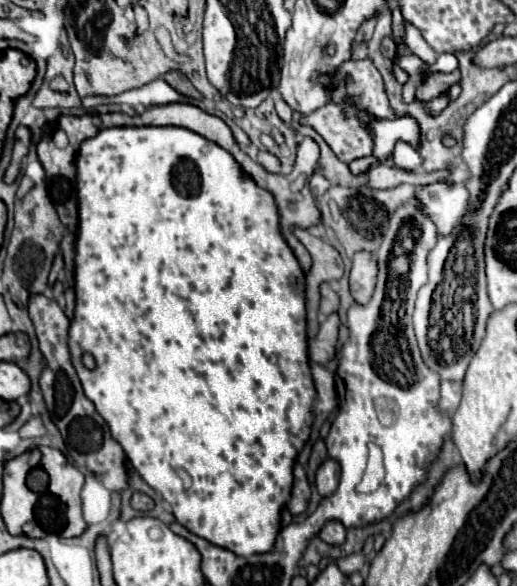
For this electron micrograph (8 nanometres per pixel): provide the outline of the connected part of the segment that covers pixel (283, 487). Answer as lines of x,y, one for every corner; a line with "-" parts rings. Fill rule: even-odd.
113,127
107,131
99,131
97,137
83,141
81,151
78,151
76,157
76,181
77,195
79,195
79,237
77,237
77,255
75,255
75,293
77,293
77,307
75,307
75,317
71,321
69,327
69,349
71,349
71,357
73,357
73,365
77,369
77,375
81,379
83,391
85,395
93,401
97,413
105,419
105,423
111,429
111,435
119,441
119,445
123,447
125,455
129,457
133,469
147,481
149,487
153,487
155,491
159,491
163,495
163,499
171,505
175,519
187,527
193,535
233,551
235,555
247,557
247,555
255,555
255,553
269,553
273,551
275,539
281,531
281,511
287,507
289,499
291,499
291,471
295,465
295,457
297,453
305,447
305,443
309,441
309,433
311,433
311,425
315,421
315,399
317,399
317,391
315,391
315,383
311,377
311,369
309,369
309,355
307,355
307,333
305,333
305,275
293,255
293,251
287,247
281,231
279,231
279,209
277,203
273,199
273,195
267,189
261,189
259,185
255,185
255,181
251,181
249,177
243,177
239,165
235,163
235,159
221,149
219,145
207,141
205,137
183,129
183,127
-
83,353
91,353
95,357
97,367
93,371
87,371
81,357
-
177,469
187,471
187,475
193,479
191,487
185,489
183,479
179,479

